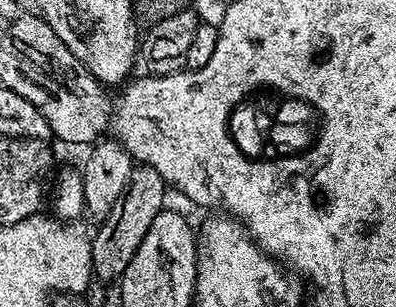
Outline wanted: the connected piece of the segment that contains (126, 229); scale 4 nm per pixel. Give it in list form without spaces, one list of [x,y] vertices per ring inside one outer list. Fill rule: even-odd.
[[[139,163],[127,170],[122,181],[120,198],[116,205],[110,207],[106,219],[95,226],[91,234],[92,239],[92,272],[97,278],[104,281],[119,282],[120,276],[130,267],[130,259],[134,259],[134,251],[146,239],[146,231],[150,231],[150,223],[154,223],[154,215],[158,215],[165,208],[164,192],[166,186],[162,175],[154,171],[154,167]]]

